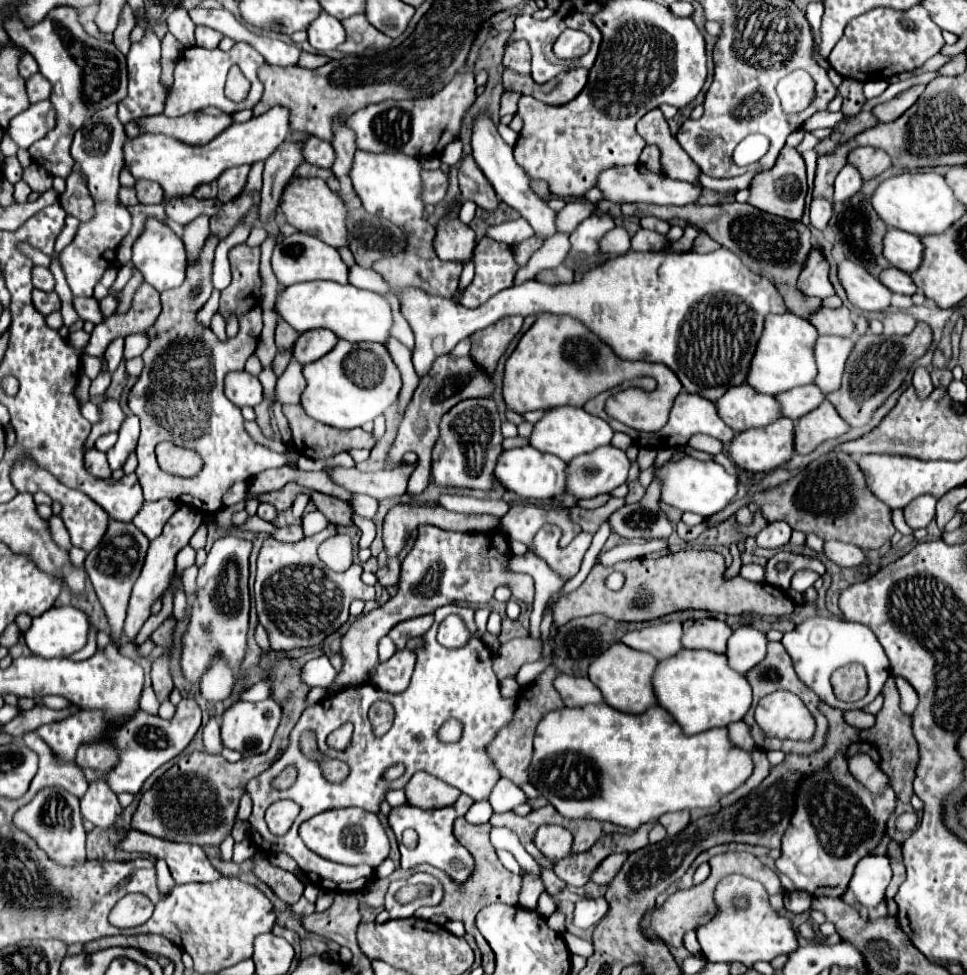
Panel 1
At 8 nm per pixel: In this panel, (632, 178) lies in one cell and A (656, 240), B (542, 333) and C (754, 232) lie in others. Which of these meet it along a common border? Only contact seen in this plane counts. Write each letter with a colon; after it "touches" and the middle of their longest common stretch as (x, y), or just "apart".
A: apart
B: apart
C: touches (657, 204)

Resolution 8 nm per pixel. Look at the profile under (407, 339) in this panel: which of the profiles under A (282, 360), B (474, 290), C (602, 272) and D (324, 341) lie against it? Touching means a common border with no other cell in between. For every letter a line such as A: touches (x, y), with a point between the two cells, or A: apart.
A: apart
B: apart
C: touches (404, 317)
D: apart

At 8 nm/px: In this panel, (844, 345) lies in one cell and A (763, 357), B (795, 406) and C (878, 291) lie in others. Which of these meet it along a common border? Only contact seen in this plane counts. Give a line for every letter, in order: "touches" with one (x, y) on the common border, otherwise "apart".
A: touches (815, 360)
B: touches (819, 388)
C: apart

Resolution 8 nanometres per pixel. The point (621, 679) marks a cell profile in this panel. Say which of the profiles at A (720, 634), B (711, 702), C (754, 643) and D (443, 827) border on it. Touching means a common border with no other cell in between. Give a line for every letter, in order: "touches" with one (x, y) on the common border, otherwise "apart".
A: apart
B: touches (652, 683)
C: apart
D: apart

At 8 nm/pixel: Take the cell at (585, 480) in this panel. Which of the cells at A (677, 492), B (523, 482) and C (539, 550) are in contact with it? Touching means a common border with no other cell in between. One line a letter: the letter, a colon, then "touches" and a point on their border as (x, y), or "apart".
A: apart
B: touches (567, 478)
C: apart

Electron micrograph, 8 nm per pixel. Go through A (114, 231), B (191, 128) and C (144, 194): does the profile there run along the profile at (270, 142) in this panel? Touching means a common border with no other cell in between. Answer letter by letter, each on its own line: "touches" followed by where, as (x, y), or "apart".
A: touches (123, 152)
B: touches (186, 142)
C: touches (154, 182)

